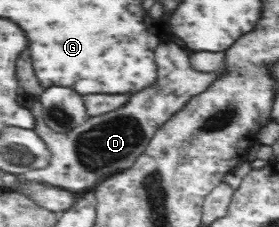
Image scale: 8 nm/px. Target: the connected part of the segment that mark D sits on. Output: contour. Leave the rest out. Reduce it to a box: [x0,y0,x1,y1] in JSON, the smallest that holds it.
[18,41,219,193]

